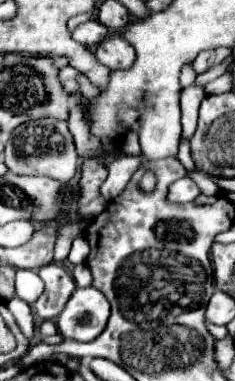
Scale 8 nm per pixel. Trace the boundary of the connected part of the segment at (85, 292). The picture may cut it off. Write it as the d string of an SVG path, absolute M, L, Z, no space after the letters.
M76 288L68 306L58 318L58 332L64 340L92 342L106 328L110 304L96 288Z

